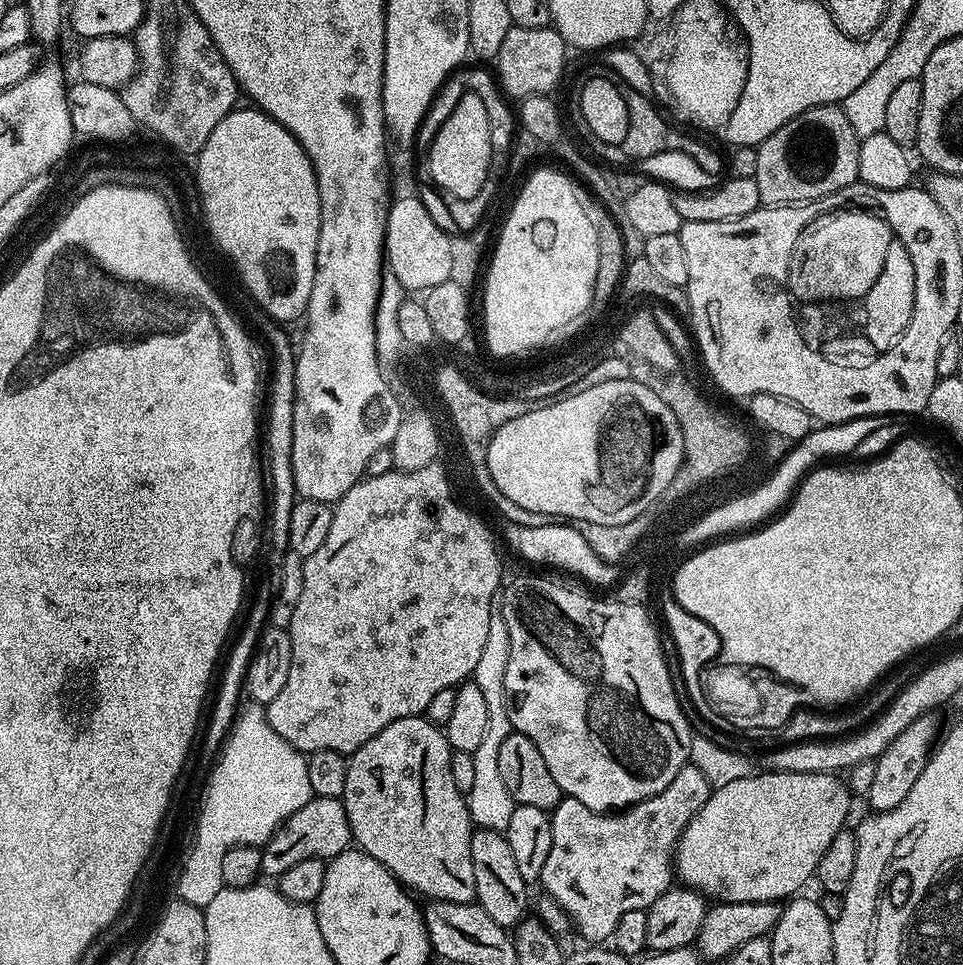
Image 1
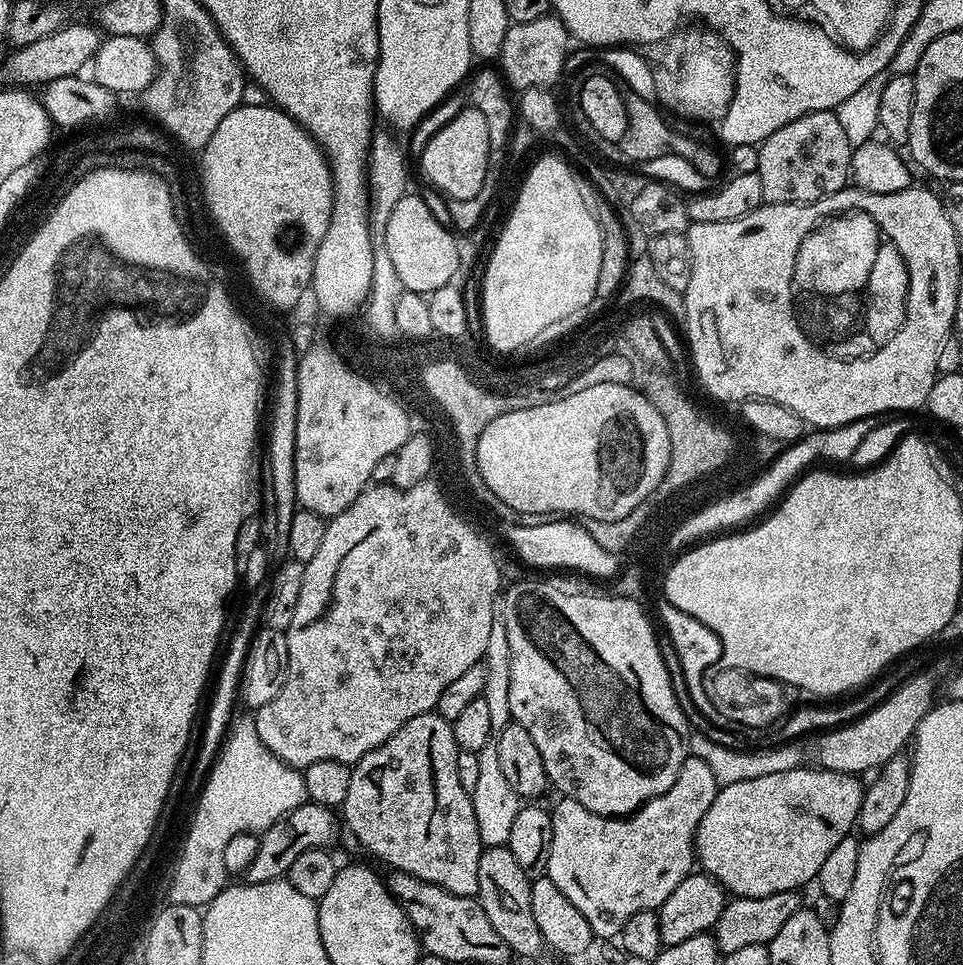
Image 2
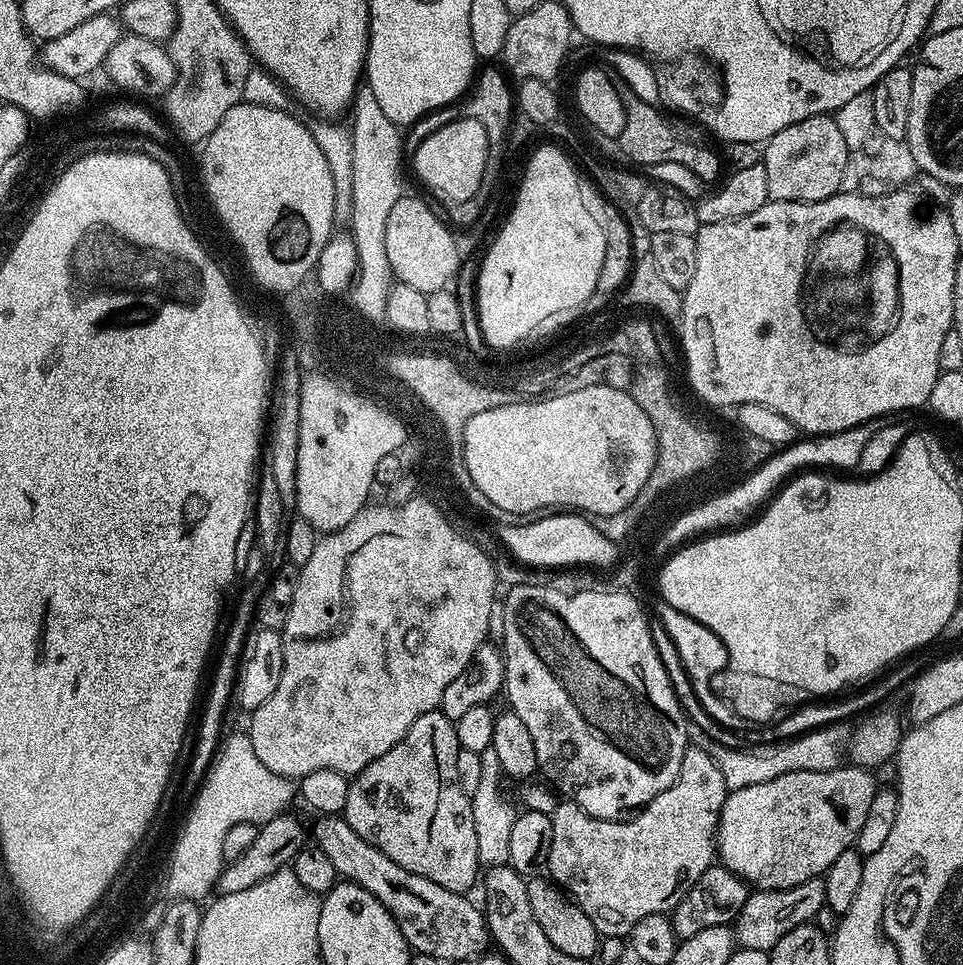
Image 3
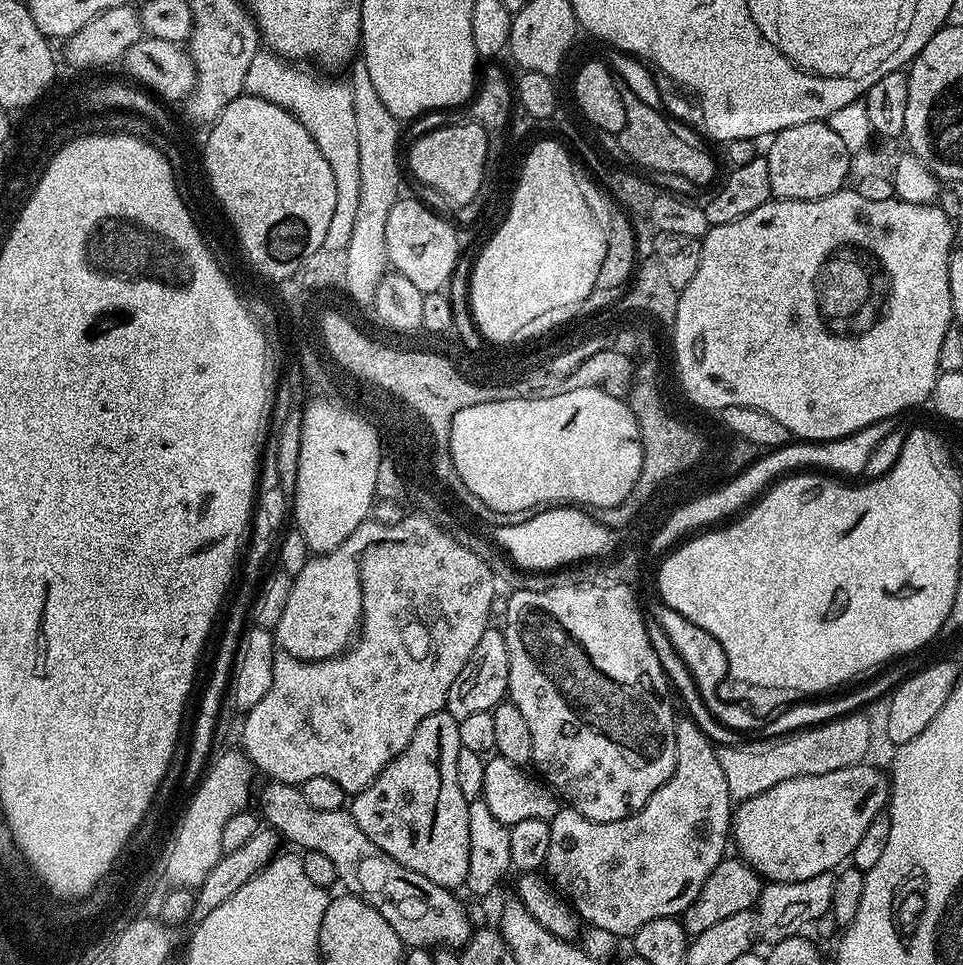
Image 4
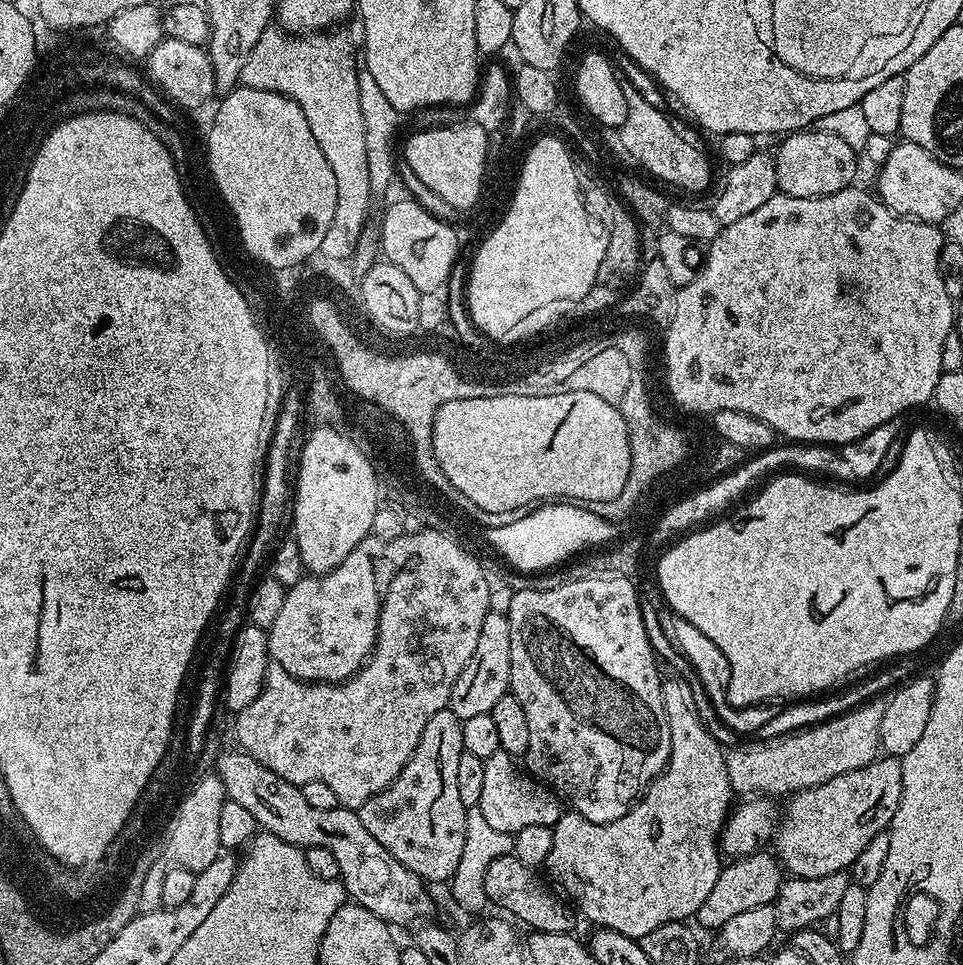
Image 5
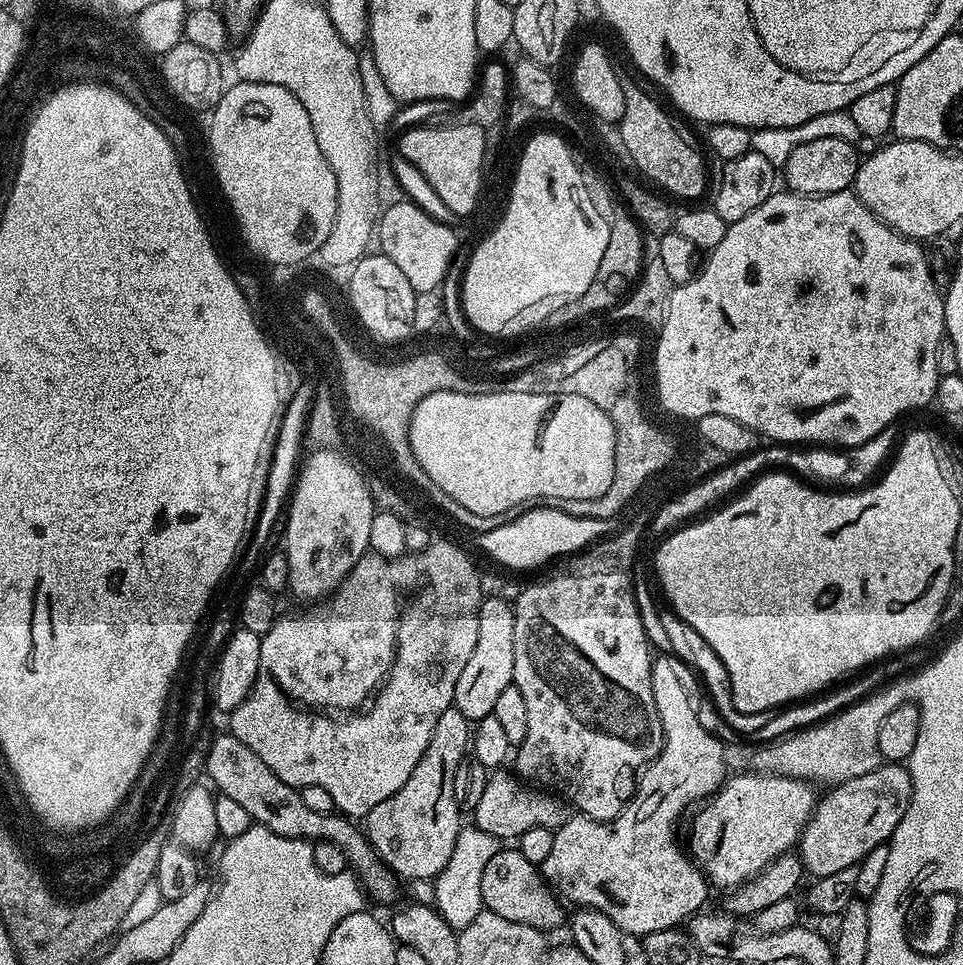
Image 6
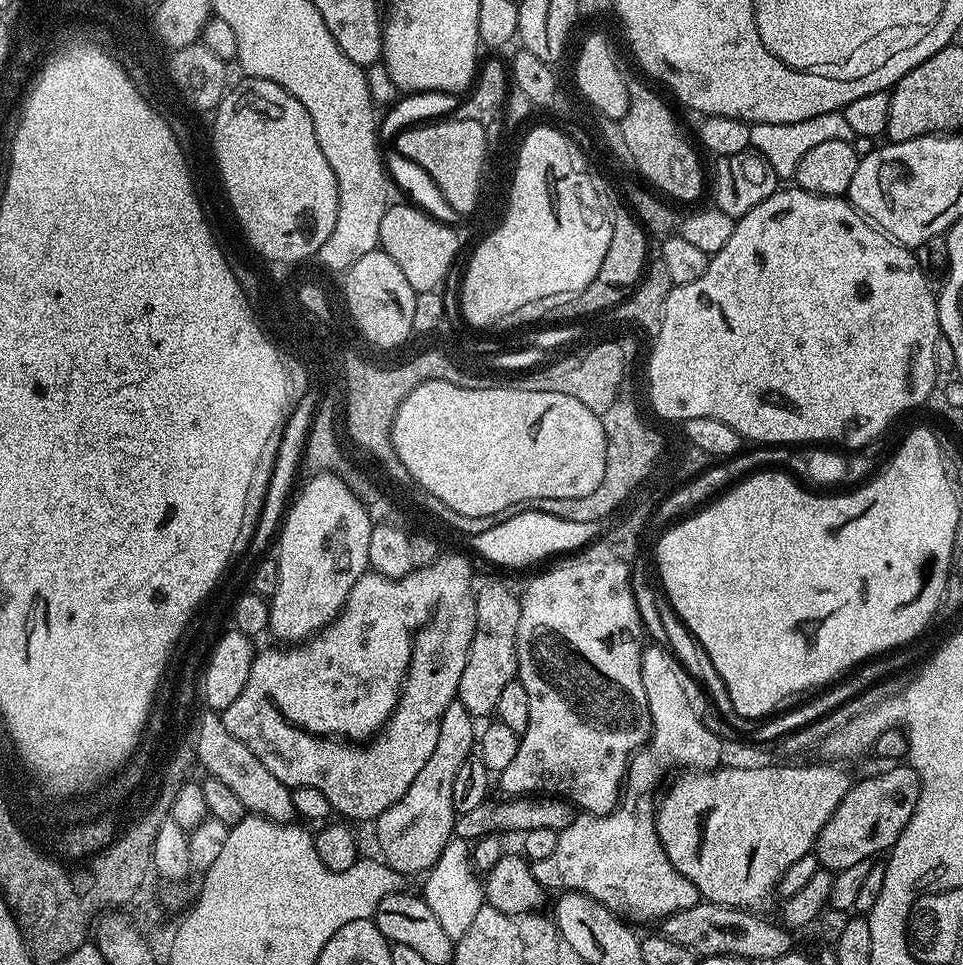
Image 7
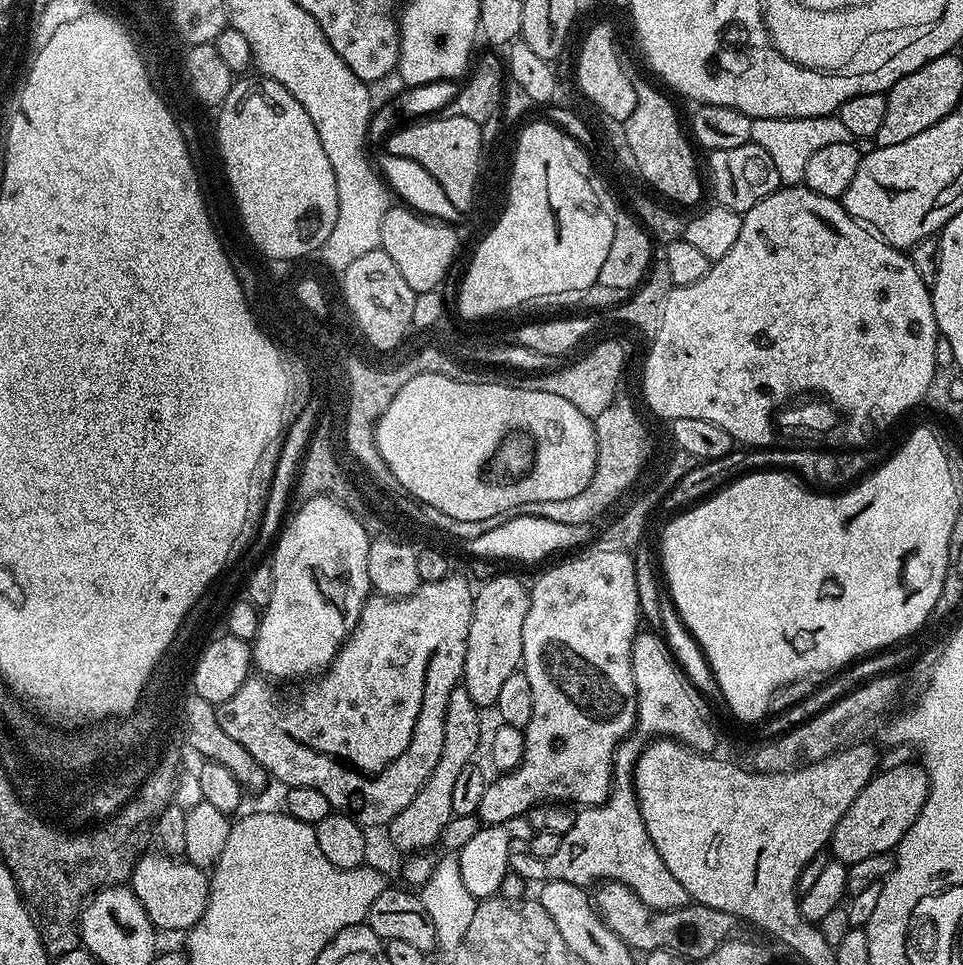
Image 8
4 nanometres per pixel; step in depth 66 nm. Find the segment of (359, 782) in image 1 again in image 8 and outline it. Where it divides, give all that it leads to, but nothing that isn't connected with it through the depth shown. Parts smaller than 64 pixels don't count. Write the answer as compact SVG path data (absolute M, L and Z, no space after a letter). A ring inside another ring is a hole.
M458 686L450 694L450 702L446 702L446 734L442 738L442 754L438 758L438 764L434 766L434 770L430 770L430 774L426 778L426 782L418 790L418 794L414 794L414 798L410 802L410 806L406 806L406 810L402 810L386 825L386 832L392 839L392 844L398 851L403 854L423 853L428 850L431 844L439 845L444 828L454 818L452 811L452 803L454 802L454 782L458 778L458 774L462 774L462 770L466 770L472 763L472 755L476 751L481 751L482 740L480 744L480 714L481 709L476 706L474 700L470 698L470 694L463 686Z

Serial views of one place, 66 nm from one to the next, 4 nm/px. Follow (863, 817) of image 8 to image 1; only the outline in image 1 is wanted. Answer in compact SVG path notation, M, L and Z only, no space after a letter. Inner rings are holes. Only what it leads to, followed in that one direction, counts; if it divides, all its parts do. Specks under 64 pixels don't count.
M763 771L712 789L704 805L680 831L674 857L675 875L709 901L784 902L795 897L803 889L800 887L815 877L818 862L822 862L822 854L834 842L834 834L845 831L852 796L839 775Z

